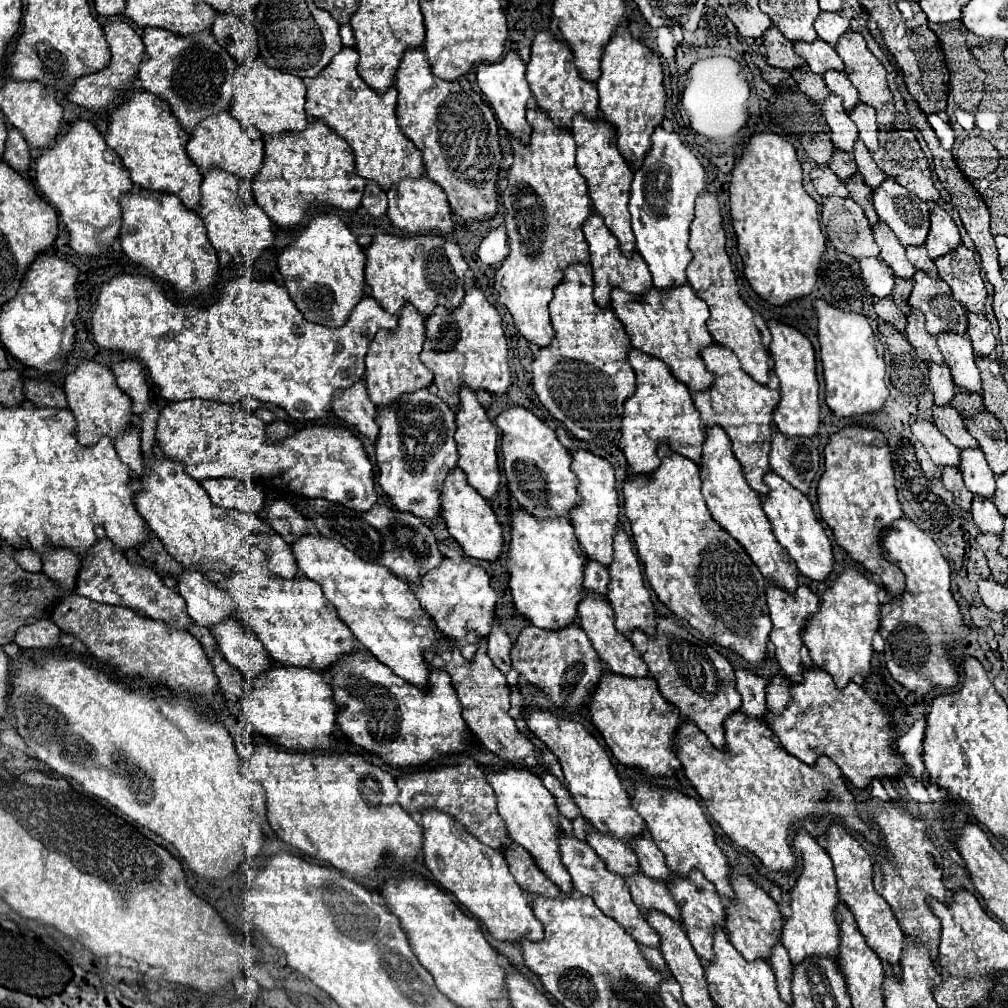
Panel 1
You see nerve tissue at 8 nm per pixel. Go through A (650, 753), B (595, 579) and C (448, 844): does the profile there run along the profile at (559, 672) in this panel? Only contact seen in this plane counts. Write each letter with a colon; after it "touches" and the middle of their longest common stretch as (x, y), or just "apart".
A: touches (594, 687)
B: apart
C: apart

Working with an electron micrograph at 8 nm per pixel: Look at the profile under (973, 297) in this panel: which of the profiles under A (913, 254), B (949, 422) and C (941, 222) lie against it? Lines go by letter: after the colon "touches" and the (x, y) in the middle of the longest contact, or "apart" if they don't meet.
A: touches (936, 269)
B: apart
C: touches (949, 253)

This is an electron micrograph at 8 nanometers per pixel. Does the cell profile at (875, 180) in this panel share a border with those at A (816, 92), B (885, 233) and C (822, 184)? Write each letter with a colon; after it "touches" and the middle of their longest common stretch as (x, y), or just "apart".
A: apart
B: apart
C: apart

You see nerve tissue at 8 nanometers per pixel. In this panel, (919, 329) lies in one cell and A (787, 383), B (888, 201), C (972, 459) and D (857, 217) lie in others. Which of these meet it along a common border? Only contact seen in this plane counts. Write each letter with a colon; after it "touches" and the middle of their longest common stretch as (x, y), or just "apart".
A: apart
B: apart
C: apart
D: apart

